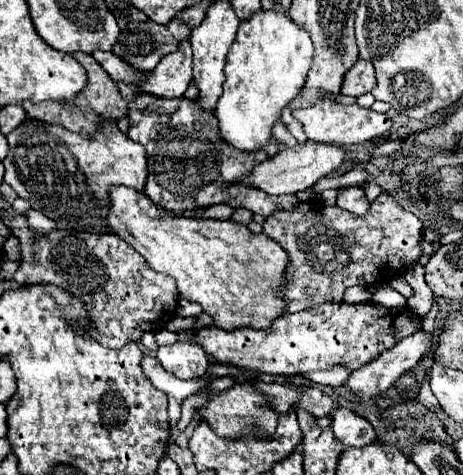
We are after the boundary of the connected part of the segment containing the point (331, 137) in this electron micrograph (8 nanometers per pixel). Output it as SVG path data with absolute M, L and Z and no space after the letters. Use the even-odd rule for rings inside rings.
M317 101L317 105L309 109L297 109L293 113L295 119L303 123L305 135L309 141L315 143L327 143L327 145L341 145L341 147L351 147L351 145L361 145L367 141L373 141L375 137L387 133L391 129L391 119L385 113L375 113L371 109L363 109L359 105L341 105L333 101Z

